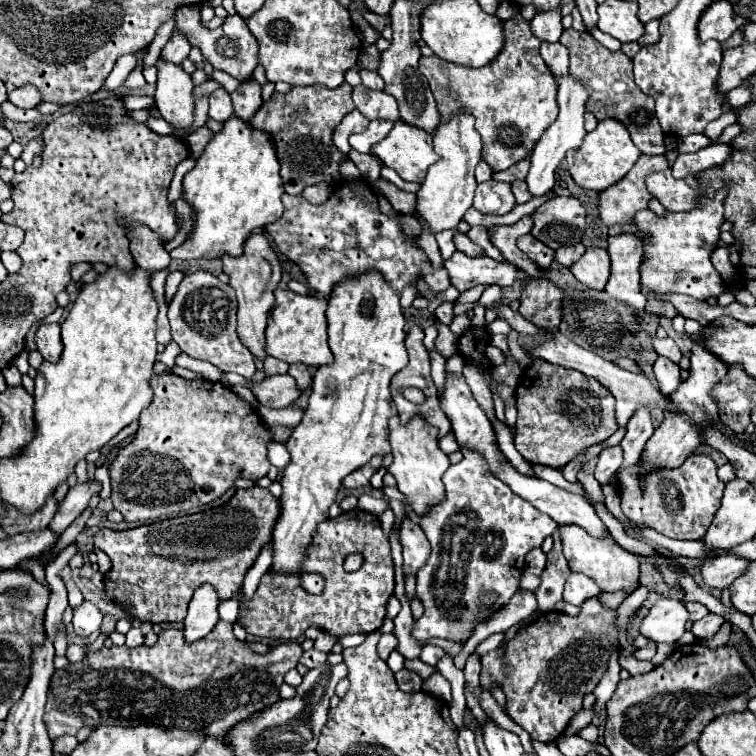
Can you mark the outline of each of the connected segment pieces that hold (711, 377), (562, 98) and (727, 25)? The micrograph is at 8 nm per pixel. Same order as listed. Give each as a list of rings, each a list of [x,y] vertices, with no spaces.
[[[702,337],[694,339],[692,355],[690,355],[690,371],[688,371],[690,375],[688,375],[686,381],[680,383],[676,393],[672,393],[668,397],[670,407],[664,411],[664,421],[654,431],[654,435],[648,439],[648,443],[644,447],[648,471],[654,469],[654,467],[676,467],[676,465],[680,465],[690,453],[694,453],[696,447],[704,445],[704,431],[708,431],[708,429],[720,431],[718,425],[716,425],[716,421],[720,419],[720,413],[718,413],[718,405],[712,397],[712,391],[722,381],[726,371],[728,371],[728,365],[706,349],[704,339]]]
[[[564,75],[558,79],[558,105],[560,105],[560,115],[558,119],[544,131],[544,135],[540,137],[540,141],[536,143],[536,147],[532,149],[532,167],[528,171],[526,177],[526,185],[530,195],[540,197],[548,191],[552,191],[554,187],[554,173],[560,165],[560,161],[566,157],[566,153],[574,147],[582,145],[582,139],[586,135],[584,131],[584,105],[586,105],[586,89],[580,85],[580,81],[576,81],[572,75]]]
[[[716,1],[712,7],[708,7],[708,13],[700,17],[700,29],[698,35],[702,41],[716,39],[726,41],[736,29],[748,25],[748,21],[734,13],[730,1]]]

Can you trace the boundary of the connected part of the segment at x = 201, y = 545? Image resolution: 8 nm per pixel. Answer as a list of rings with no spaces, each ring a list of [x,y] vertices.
[[[252,487],[238,489],[226,505],[212,507],[194,515],[174,517],[128,531],[114,531],[104,527],[94,535],[94,545],[100,547],[112,561],[112,569],[104,575],[104,591],[112,603],[116,603],[138,621],[158,625],[178,623],[186,617],[192,593],[204,583],[212,583],[220,601],[240,595],[246,571],[254,565],[260,549],[268,543],[268,533],[272,533],[272,521],[276,521],[276,497],[272,497],[268,489]]]

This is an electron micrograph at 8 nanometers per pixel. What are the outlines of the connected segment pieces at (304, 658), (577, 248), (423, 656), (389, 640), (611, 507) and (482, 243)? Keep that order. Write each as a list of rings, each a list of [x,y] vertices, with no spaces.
[[[312,648],[302,654],[300,663],[308,667],[308,669],[313,669],[326,663],[327,655],[328,653],[322,653]]]
[[[576,243],[576,245],[572,245],[572,247],[564,247],[564,249],[558,249],[556,251],[556,261],[560,263],[560,265],[566,265],[566,267],[570,267],[570,265],[574,265],[582,255],[584,255],[584,251],[586,251],[586,247],[582,245],[582,243]]]
[[[424,645],[422,653],[420,653],[420,661],[426,663],[426,665],[436,667],[436,663],[438,663],[444,655],[446,655],[444,649],[440,649],[440,647],[436,647],[436,645]]]
[[[394,633],[382,635],[382,637],[380,637],[380,643],[378,643],[378,655],[380,655],[380,659],[386,661],[388,655],[390,655],[390,651],[392,651],[396,645],[398,645],[398,639],[396,639]]]
[[[610,484],[602,485],[601,489],[604,495],[604,503],[606,507],[608,507],[608,511],[610,511],[614,517],[618,517],[618,519],[624,519],[626,523],[630,523],[630,521],[624,517],[624,513],[621,511],[620,497],[617,490]]]
[[[472,227],[466,235],[468,235],[478,247],[482,247],[484,253],[490,255],[492,259],[496,259],[496,261],[502,261],[502,259],[504,259],[502,253],[498,253],[498,249],[488,241],[488,231],[486,231],[486,227]]]

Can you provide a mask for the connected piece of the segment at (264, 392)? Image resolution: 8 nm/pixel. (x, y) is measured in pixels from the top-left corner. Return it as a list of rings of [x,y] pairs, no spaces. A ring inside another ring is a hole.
[[[226,373],[226,379],[230,383],[238,383],[242,387],[248,387],[260,403],[274,403],[274,409],[282,409],[292,405],[300,397],[300,389],[296,389],[296,381],[288,373],[284,375],[268,375],[262,381],[252,381],[236,373]]]

